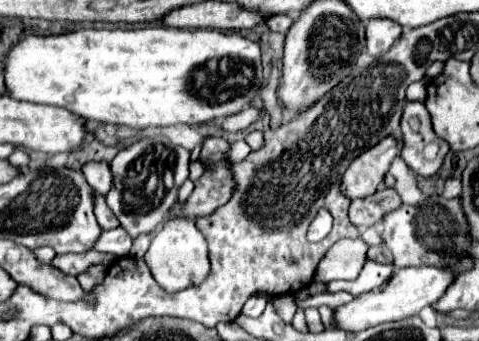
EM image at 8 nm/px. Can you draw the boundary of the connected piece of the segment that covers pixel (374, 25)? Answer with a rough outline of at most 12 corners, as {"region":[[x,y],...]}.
{"region":[[369,20],[367,52],[379,56],[399,40],[393,20]]}

